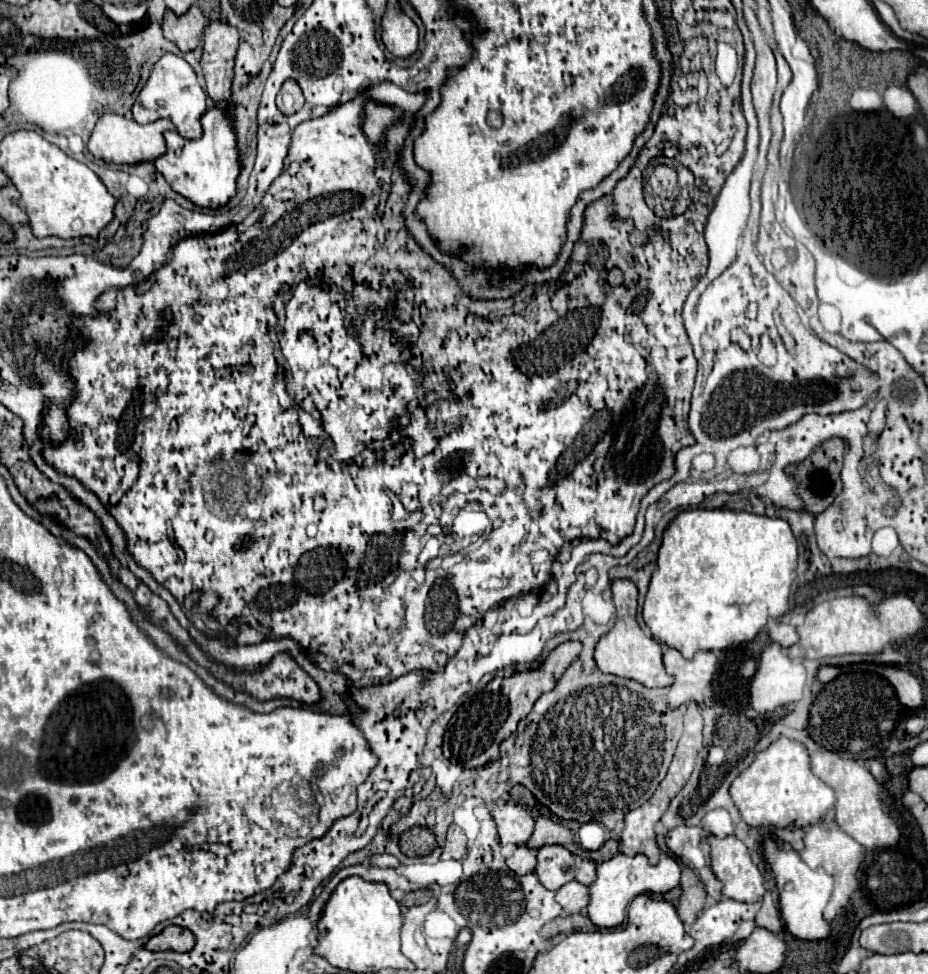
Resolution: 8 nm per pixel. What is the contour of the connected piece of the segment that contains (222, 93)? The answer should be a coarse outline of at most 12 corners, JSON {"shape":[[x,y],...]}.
{"shape":[[205,28],[201,70],[215,104],[231,100],[237,28]]}

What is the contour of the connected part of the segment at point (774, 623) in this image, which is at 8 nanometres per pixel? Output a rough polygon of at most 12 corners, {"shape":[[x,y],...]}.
{"shape":[[769,620],[771,640],[783,648],[799,640],[795,626]]}

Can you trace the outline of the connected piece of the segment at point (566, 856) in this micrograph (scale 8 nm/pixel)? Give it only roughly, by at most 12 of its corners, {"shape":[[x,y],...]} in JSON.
{"shape":[[559,844],[537,852],[535,874],[549,890],[575,878],[575,856]]}

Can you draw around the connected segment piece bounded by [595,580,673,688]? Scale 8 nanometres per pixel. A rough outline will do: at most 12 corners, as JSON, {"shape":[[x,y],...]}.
{"shape":[[615,580],[615,626],[599,640],[601,672],[671,686],[661,643],[637,622],[637,586]]}

